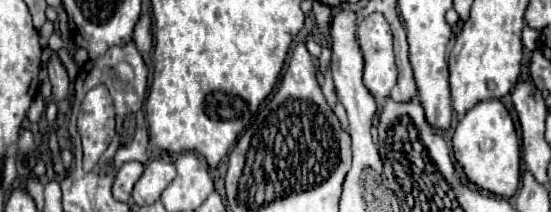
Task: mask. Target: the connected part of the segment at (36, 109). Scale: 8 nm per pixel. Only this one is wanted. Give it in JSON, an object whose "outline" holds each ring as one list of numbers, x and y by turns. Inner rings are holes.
{"outline":[[35,97,33,103,31,103,31,107,29,107,29,111,27,111,29,121,31,121,31,123,37,123,39,117,43,115,43,111,45,111,45,101,43,101,41,97]]}

